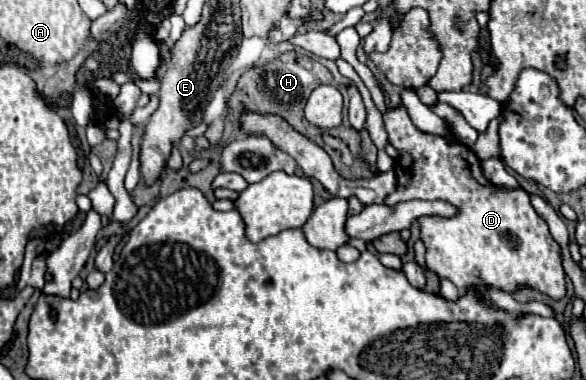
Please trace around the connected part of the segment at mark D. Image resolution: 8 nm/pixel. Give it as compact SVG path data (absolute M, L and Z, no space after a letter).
M357 30L339 32L337 42L341 44L343 60L347 60L357 70L357 74L369 88L375 106L383 114L389 140L401 154L397 160L397 166L395 166L397 180L399 180L397 192L393 192L385 204L395 206L395 204L399 204L399 200L419 198L419 200L445 200L445 202L451 202L453 206L461 206L461 218L425 218L425 222L419 222L421 224L421 240L427 248L425 260L427 260L429 270L435 272L439 278L451 280L461 292L473 290L477 294L477 298L487 298L489 288L499 288L503 292L515 292L519 286L527 286L527 288L547 294L553 300L561 300L567 292L565 272L563 272L563 264L561 264L561 248L553 240L553 236L547 228L547 222L533 210L527 192L493 186L483 176L477 156L467 146L463 146L459 142L449 142L447 138L437 138L433 134L421 134L421 130L417 130L413 126L405 108L395 108L393 112L387 112L385 110L385 94L383 94L379 82L375 80L373 72L369 70L369 66L357 62L357 56L355 56L355 50L359 46Z

